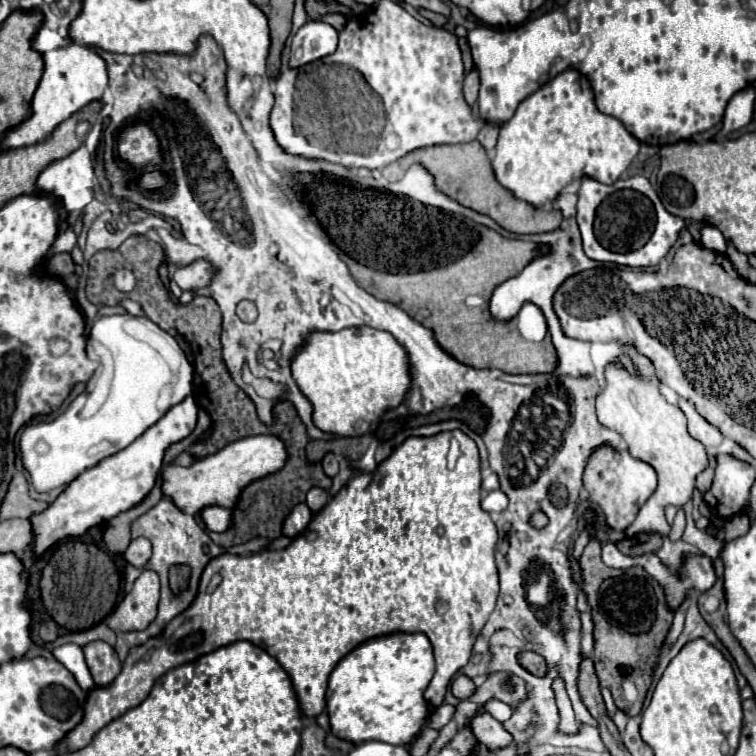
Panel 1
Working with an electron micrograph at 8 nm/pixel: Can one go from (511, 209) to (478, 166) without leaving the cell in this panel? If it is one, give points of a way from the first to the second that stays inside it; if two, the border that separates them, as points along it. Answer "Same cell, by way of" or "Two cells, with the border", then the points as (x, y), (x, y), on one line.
Same cell, by way of (493, 188)

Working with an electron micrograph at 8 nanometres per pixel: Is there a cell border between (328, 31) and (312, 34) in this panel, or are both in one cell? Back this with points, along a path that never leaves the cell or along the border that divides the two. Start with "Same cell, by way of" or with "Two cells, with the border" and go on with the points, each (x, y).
Same cell, by way of (320, 30)

